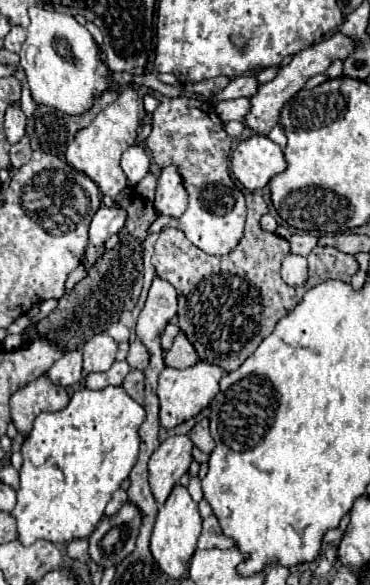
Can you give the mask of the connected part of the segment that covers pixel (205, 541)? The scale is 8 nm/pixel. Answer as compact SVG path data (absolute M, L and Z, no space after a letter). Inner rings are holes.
M209 516L207 520L203 520L199 548L233 548L233 546L235 546L235 542L223 534L217 516Z

